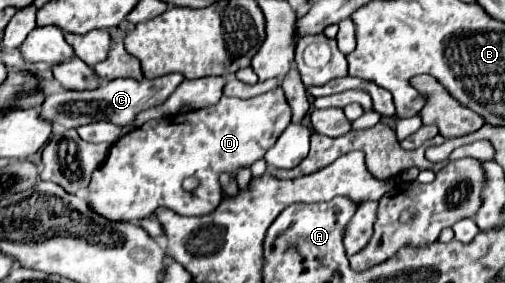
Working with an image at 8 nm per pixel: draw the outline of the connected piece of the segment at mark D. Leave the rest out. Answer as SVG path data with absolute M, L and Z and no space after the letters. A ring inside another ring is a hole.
M274 88L270 92L264 92L248 100L222 96L222 100L210 108L206 106L186 114L150 120L142 124L140 128L134 128L132 132L124 134L112 146L106 162L92 174L88 202L92 210L98 210L98 214L106 216L108 220L136 222L152 214L158 206L166 206L184 216L210 214L218 206L218 200L222 198L222 188L218 188L218 176L222 172L236 174L240 166L250 166L252 162L262 158L264 152L270 146L274 146L274 142L278 140L278 136L286 130L290 122L292 122L292 110L290 110L290 104L286 102L282 88ZM188 176L200 180L200 186L190 194L182 188L182 180Z

